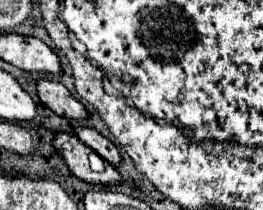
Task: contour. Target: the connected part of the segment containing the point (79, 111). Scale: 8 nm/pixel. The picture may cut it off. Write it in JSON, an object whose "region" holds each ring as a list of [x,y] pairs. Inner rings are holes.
{"region":[[[39,80],[37,82],[37,92],[39,92],[39,98],[41,102],[51,108],[57,116],[61,118],[67,118],[67,120],[87,120],[87,110],[85,106],[71,96],[71,92],[59,84],[59,82],[53,82],[53,80]]]}

